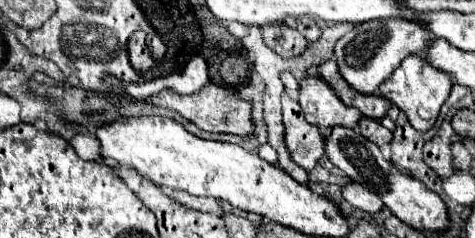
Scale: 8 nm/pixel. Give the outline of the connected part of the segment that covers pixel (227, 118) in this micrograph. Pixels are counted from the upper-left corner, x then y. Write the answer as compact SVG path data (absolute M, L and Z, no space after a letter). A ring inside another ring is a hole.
M208 84L206 88L202 88L200 92L194 92L190 96L180 96L172 90L162 90L160 94L152 96L152 104L158 108L168 108L168 110L180 112L184 118L188 118L190 122L194 122L196 126L200 126L202 130L208 130L208 132L232 132L232 134L240 134L240 136L252 132L250 102L238 100L232 96L230 90L214 86L214 84Z

